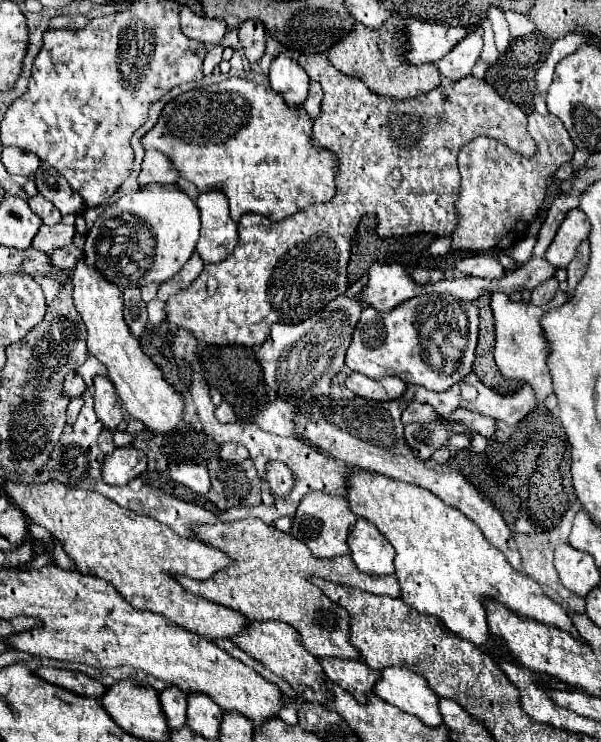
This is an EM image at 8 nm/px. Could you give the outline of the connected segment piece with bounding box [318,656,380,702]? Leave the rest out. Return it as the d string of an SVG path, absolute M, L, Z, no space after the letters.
M320 658L318 660L324 674L344 690L348 690L358 702L366 700L366 694L372 692L374 682L378 680L378 672L372 668L366 668L364 662L358 660L346 660L346 658Z

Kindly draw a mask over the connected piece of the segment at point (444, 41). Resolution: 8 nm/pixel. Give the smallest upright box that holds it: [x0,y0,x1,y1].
[402,20,466,66]

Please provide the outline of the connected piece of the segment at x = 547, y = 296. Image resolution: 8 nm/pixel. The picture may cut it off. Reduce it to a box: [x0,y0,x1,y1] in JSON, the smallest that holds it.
[532,278,558,306]

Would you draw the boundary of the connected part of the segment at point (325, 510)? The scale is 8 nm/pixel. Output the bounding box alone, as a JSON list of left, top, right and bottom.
[290,492,356,558]

